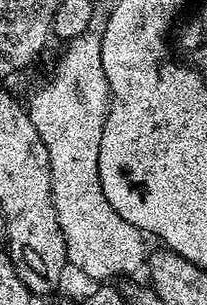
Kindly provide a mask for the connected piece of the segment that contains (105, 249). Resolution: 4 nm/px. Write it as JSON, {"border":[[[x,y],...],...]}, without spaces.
{"border":[[[90,31],[79,35],[75,39],[71,39],[64,46],[65,49],[61,53],[61,58],[57,61],[57,66],[53,69],[53,74],[49,77],[49,82],[34,95],[30,101],[27,101],[29,118],[31,123],[35,123],[35,131],[39,131],[39,139],[43,139],[43,147],[47,147],[49,158],[51,159],[51,191],[53,192],[53,202],[55,203],[55,211],[59,219],[59,227],[63,231],[63,239],[65,240],[65,256],[68,264],[73,265],[85,277],[97,281],[93,283],[105,283],[108,277],[125,277],[128,273],[133,273],[137,268],[144,266],[147,261],[147,248],[145,249],[146,238],[143,236],[142,230],[136,229],[131,223],[127,223],[127,219],[123,219],[123,215],[119,215],[119,211],[115,211],[111,207],[111,203],[107,203],[107,195],[103,195],[103,187],[99,183],[99,143],[103,143],[103,135],[105,134],[105,120],[109,114],[109,84],[107,83],[107,75],[103,75],[103,51],[101,50],[100,32]]]}

